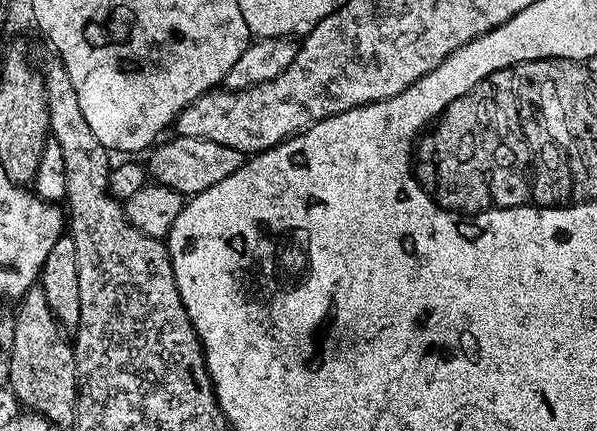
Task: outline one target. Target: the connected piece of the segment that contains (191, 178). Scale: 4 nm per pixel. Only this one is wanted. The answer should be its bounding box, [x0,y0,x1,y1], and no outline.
[147,135,246,198]

